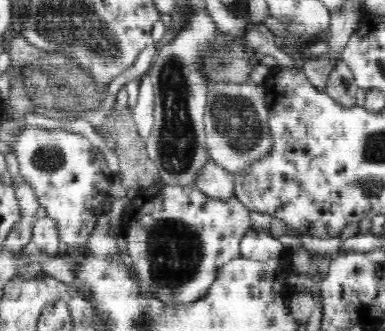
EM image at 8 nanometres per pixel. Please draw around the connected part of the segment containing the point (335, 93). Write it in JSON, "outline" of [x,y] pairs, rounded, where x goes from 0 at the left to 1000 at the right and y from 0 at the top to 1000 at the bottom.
{"outline":[[[881,178],[870,205],[860,211],[860,230],[855,230],[855,248],[849,248],[844,272],[881,314],[904,326],[927,320],[927,272],[932,272],[932,260],[912,208],[891,178]]]}

